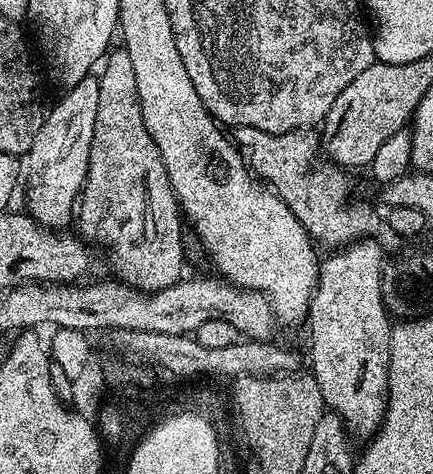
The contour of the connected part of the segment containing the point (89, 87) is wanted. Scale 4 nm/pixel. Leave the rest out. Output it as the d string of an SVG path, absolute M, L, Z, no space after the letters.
M87 76L79 84L68 86L64 93L65 98L44 114L39 135L35 135L23 161L23 189L25 185L25 197L29 200L27 212L50 231L68 230L65 228L75 221L75 210L89 170L91 139L95 135L99 80Z

